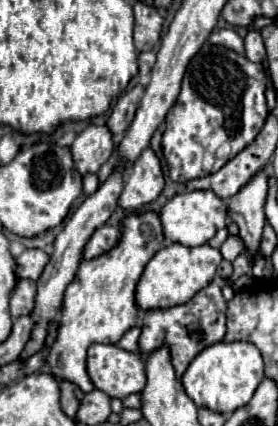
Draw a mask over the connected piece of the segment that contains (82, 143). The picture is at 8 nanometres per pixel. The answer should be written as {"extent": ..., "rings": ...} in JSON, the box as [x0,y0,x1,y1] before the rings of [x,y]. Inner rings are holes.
{"extent":[72,124,114,174],"rings":[[[88,124],[74,140],[72,144],[72,156],[74,164],[80,170],[80,174],[86,172],[98,172],[100,166],[112,156],[114,142],[110,128]]]}

